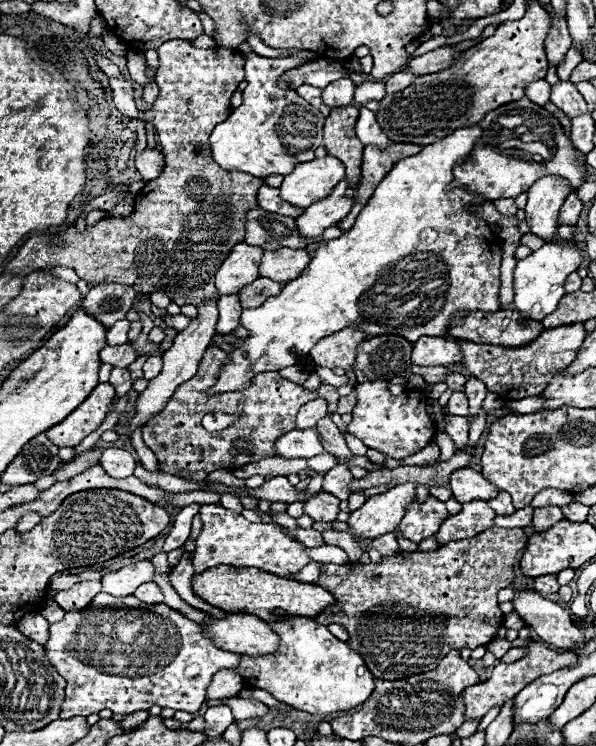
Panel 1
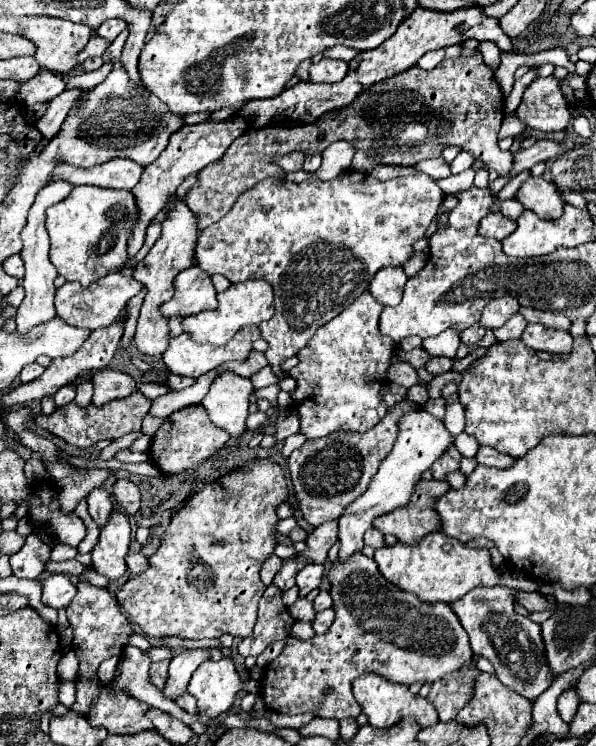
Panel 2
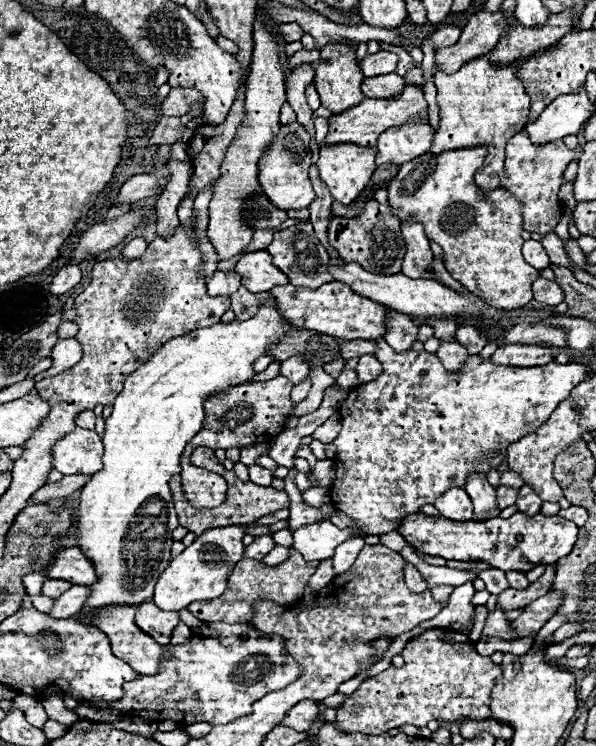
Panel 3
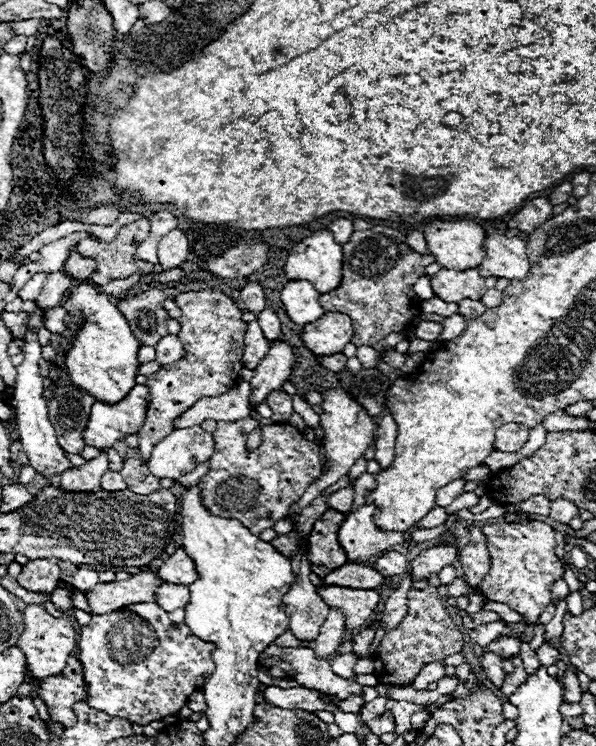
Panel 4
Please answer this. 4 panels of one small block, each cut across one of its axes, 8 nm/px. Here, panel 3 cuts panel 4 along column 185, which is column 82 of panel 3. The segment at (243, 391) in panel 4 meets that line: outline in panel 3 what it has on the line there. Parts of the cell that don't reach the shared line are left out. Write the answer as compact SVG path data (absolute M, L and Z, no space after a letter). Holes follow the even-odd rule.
M86 410L86 412L80 412L76 416L76 424L82 426L82 428L88 428L88 430L94 430L94 424L96 424L96 414L92 410Z

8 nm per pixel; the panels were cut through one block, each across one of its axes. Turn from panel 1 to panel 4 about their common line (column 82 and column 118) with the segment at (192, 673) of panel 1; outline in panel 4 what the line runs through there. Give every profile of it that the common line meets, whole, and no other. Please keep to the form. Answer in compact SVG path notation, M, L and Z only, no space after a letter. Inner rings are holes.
M152 602L128 604L110 614L92 614L88 626L82 626L76 656L84 664L84 682L88 684L88 706L102 710L110 716L120 716L140 726L146 726L154 720L170 716L186 706L188 696L194 690L200 690L206 676L214 672L212 660L212 642L202 642L192 636L186 624L172 624L168 612L158 608Z

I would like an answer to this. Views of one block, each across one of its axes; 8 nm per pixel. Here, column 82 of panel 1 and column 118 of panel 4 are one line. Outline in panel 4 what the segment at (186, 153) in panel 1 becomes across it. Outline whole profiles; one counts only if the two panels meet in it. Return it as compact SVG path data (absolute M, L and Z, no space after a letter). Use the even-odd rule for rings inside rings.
M140 218L140 220L132 222L132 224L122 226L112 242L96 240L94 236L90 236L90 238L86 238L86 240L80 240L78 252L80 252L82 256L92 256L92 258L96 260L96 274L92 276L92 280L94 280L98 286L104 286L104 284L108 284L108 282L112 282L112 280L122 280L122 278L128 278L128 276L132 276L132 274L138 274L138 272L148 272L148 274L150 274L152 268L154 268L154 264L148 264L148 262L144 262L144 260L134 260L136 248L138 248L138 244L148 236L148 232L150 232L150 222L148 222L146 218Z

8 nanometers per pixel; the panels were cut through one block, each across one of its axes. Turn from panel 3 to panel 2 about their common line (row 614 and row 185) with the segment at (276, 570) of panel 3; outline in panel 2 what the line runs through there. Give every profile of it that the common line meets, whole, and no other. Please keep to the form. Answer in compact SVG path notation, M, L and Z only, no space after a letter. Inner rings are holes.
M480 52L470 58L460 56L456 60L444 60L434 70L412 66L400 76L392 76L390 80L382 80L380 84L366 88L352 104L338 112L326 112L326 116L320 116L320 120L312 124L292 128L268 126L260 128L260 132L242 134L220 160L200 170L198 182L188 190L186 200L192 212L196 212L198 228L204 230L218 222L242 192L268 176L284 176L284 170L272 164L270 158L290 154L294 150L320 154L336 140L348 140L356 150L364 150L364 154L374 162L400 166L414 166L420 160L438 158L446 146L460 146L480 158L488 168L494 168L500 176L508 176L512 154L498 148L498 130L502 120L504 96Z

